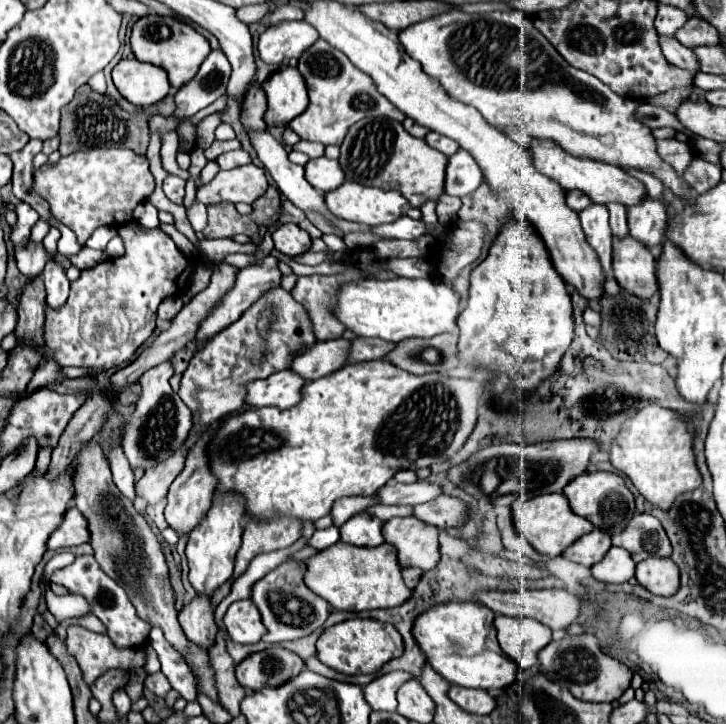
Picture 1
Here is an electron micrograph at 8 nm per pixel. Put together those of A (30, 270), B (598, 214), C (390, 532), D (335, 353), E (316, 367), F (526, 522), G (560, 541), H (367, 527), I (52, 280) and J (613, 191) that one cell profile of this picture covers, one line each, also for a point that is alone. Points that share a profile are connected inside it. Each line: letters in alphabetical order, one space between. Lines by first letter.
A
B
C
D E
F G
H
I
J

